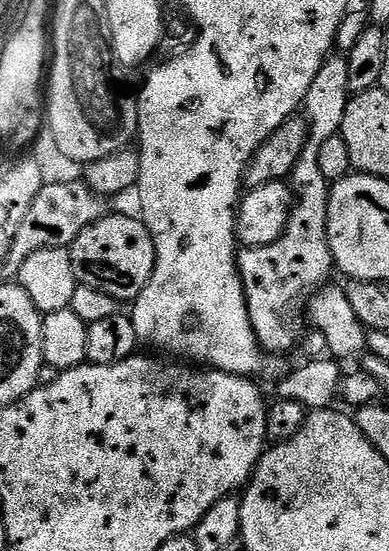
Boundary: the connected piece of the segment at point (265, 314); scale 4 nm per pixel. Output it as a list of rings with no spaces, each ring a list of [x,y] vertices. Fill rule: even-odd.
[[[340,54],[329,55],[318,74],[314,74],[314,82],[310,82],[310,90],[306,90],[302,105],[302,115],[308,122],[308,137],[290,177],[294,203],[288,225],[273,244],[261,248],[245,247],[238,256],[252,329],[260,347],[268,354],[285,354],[295,346],[296,328],[288,321],[292,307],[321,287],[327,281],[324,279],[334,272],[332,251],[328,245],[330,182],[326,174],[322,174],[318,154],[329,138],[339,136],[342,118],[346,118],[346,106],[352,95],[347,59]]]

